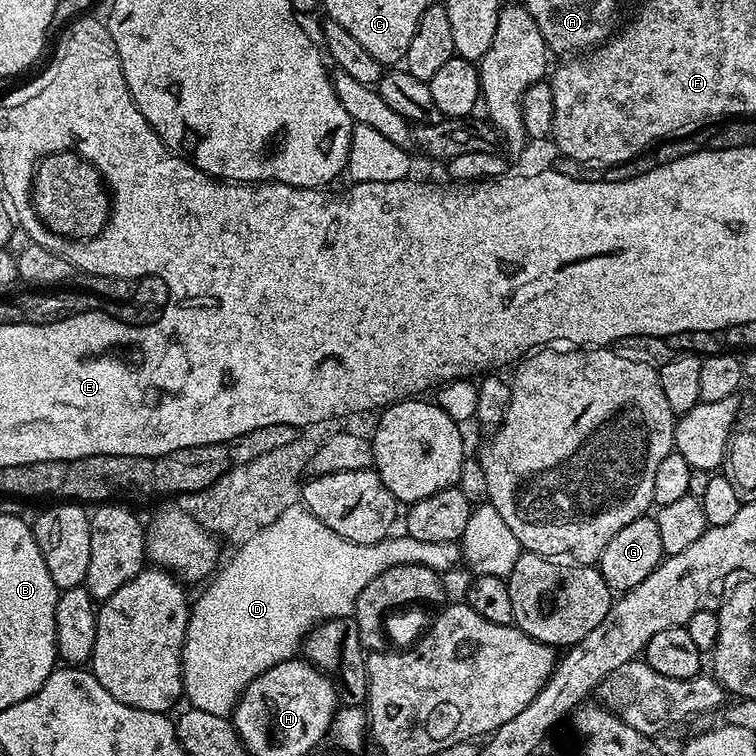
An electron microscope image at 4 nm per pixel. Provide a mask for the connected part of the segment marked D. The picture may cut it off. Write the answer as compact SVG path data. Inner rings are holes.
M293 506L287 508L285 512L283 512L280 516L269 519L267 523L265 523L264 529L258 534L254 534L248 540L245 540L243 544L239 545L235 549L236 552L232 556L232 561L229 562L228 565L221 567L219 571L215 573L215 576L211 579L211 582L207 585L208 589L205 590L204 593L201 594L200 597L195 597L194 603L191 605L189 614L188 614L188 625L186 626L186 630L184 631L184 645L182 646L182 682L184 683L184 691L182 693L183 699L187 701L189 705L193 708L197 708L198 710L206 710L206 714L218 714L219 716L228 716L231 713L232 709L235 708L237 702L240 700L240 696L246 690L246 686L250 686L250 682L254 682L254 678L258 678L261 676L263 672L266 670L270 670L274 666L278 666L278 662L286 662L287 660L293 659L297 655L296 652L300 648L300 643L303 642L304 636L306 637L311 633L312 629L316 627L316 625L321 624L324 620L333 620L334 618L342 618L343 616L352 616L356 611L356 603L358 602L358 594L362 594L362 590L366 590L366 586L370 583L374 578L378 578L378 574L382 574L382 570L386 570L387 568L393 568L396 564L422 564L427 568L434 570L435 572L441 574L447 574L448 571L451 570L452 567L457 563L458 565L462 560L462 549L455 540L451 540L450 542L418 542L418 538L414 538L413 536L409 536L407 534L401 534L401 536L396 536L397 534L389 535L387 538L383 540L379 540L378 542L374 542L373 544L359 544L358 542L350 542L346 538L342 538L338 534L334 534L334 530L330 530L330 526L326 526L323 524L317 516L313 516L311 512L308 511L307 508L303 506Z

